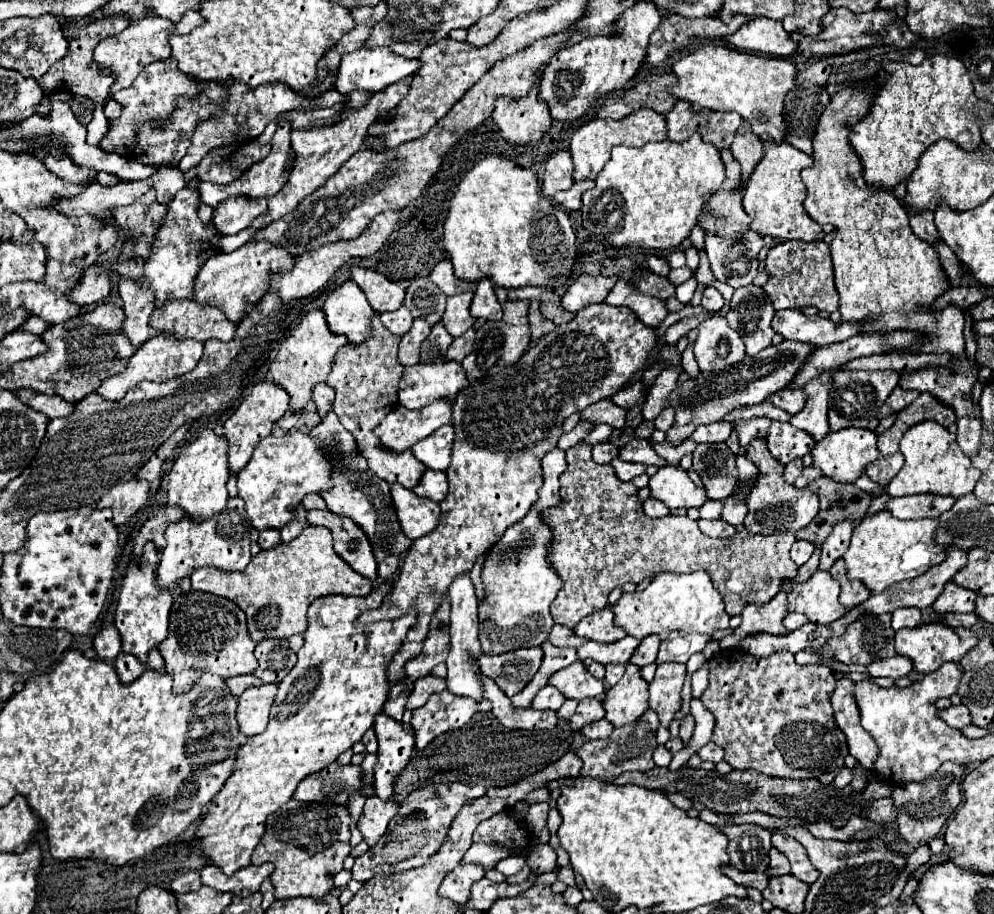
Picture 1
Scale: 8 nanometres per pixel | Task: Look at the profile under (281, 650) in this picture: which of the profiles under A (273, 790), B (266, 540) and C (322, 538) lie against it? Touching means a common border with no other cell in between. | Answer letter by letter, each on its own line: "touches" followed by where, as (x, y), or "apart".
A: touches (290, 670)
B: apart
C: touches (272, 637)

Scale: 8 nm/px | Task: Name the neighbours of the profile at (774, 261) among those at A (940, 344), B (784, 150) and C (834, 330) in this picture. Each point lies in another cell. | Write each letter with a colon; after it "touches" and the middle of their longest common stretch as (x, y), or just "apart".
A: touches (833, 277)
B: touches (801, 241)
C: touches (789, 308)

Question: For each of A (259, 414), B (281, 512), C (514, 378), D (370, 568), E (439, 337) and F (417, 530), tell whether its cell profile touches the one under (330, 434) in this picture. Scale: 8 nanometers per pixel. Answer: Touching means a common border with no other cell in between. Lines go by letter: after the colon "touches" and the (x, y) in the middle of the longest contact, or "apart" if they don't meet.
A: apart
B: touches (326, 459)
C: touches (408, 548)
D: touches (359, 526)
E: apart
F: touches (396, 514)

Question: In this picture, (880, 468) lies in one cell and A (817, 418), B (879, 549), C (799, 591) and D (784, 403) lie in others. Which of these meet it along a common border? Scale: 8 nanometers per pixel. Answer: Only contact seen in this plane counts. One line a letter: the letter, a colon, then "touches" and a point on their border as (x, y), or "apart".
A: apart
B: apart
C: apart
D: apart

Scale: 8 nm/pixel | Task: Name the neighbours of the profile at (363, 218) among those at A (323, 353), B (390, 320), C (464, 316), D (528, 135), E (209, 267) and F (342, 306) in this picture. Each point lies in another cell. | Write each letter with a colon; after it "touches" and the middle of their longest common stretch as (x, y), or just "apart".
A: apart
B: apart
C: apart
D: touches (512, 94)
E: touches (274, 244)
F: apart

